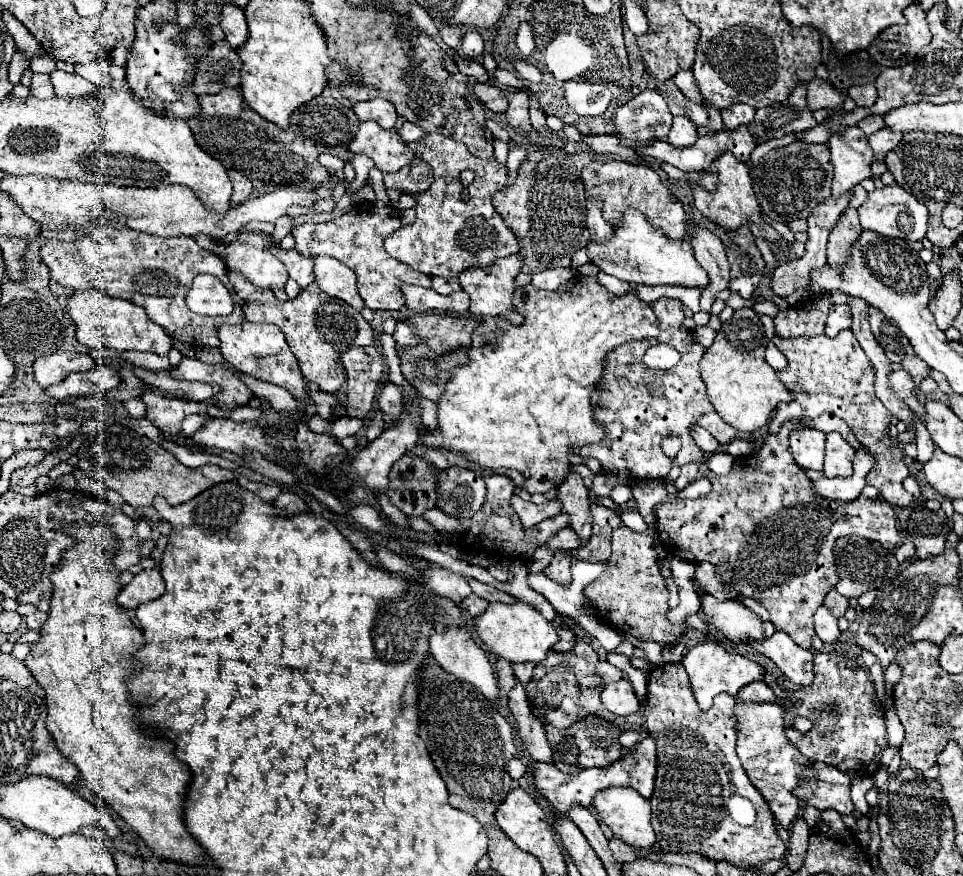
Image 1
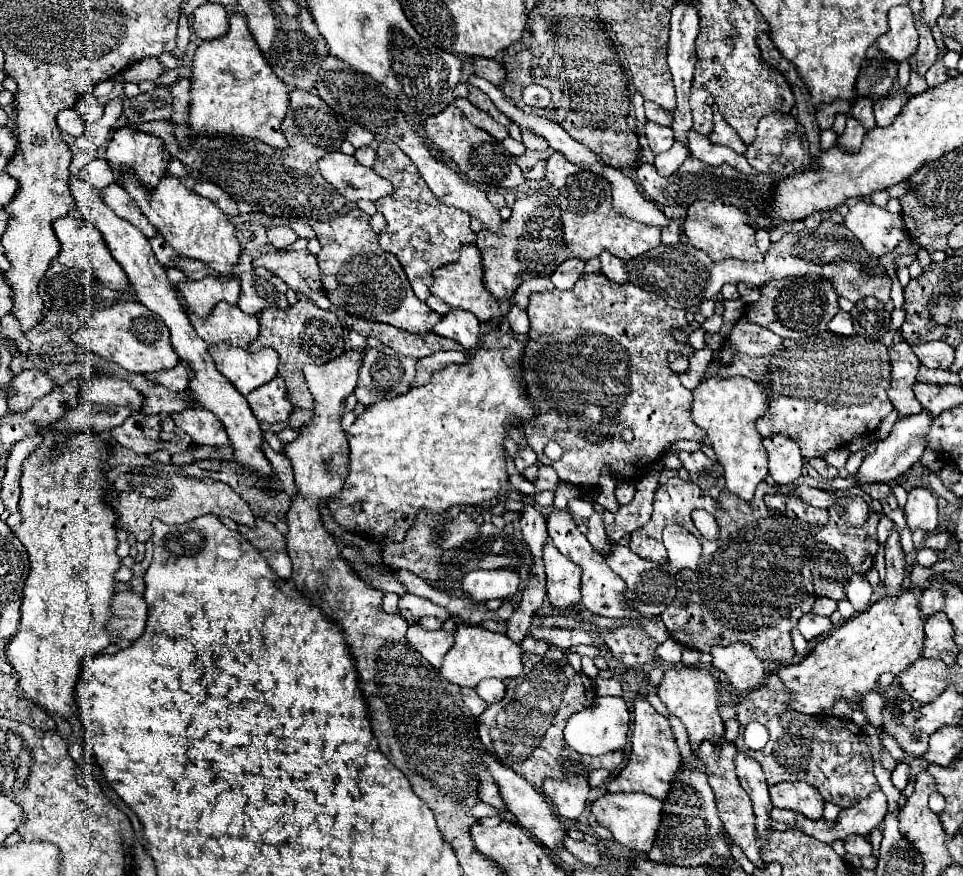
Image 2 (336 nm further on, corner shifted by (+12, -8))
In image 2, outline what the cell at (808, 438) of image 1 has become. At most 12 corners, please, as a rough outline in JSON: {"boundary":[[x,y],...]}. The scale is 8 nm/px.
{"boundary":[[784,435],[764,439],[768,469],[786,485],[802,475],[804,457]]}

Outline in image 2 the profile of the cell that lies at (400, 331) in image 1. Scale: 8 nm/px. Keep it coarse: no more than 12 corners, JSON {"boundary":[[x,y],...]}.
{"boundary":[[366,349],[354,395],[368,407],[406,393],[416,359]]}

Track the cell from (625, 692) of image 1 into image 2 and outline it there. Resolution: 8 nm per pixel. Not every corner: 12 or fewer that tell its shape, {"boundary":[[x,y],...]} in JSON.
{"boundary":[[596,697],[564,727],[586,755],[624,749],[630,715],[622,697]]}

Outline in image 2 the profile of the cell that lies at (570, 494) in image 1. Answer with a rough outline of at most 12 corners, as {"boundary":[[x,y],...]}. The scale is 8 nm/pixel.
{"boundary":[[544,545],[548,601],[580,603],[580,569],[552,545]]}

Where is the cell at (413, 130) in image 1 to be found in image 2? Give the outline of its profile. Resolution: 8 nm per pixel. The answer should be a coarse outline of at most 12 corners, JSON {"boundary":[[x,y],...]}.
{"boundary":[[374,147],[356,149],[358,163],[372,167],[376,161]]}

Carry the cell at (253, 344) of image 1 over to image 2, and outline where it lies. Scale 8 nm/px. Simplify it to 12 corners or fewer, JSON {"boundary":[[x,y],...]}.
{"boundary":[[272,347],[208,349],[216,369],[242,393],[272,381]]}

